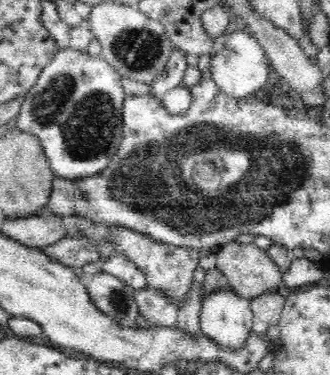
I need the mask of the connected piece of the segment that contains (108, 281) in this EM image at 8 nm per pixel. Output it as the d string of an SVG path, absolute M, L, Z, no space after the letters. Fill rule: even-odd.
M103 271L84 278L84 284L91 301L95 304L95 309L125 330L139 329L137 326L139 310L133 287Z

